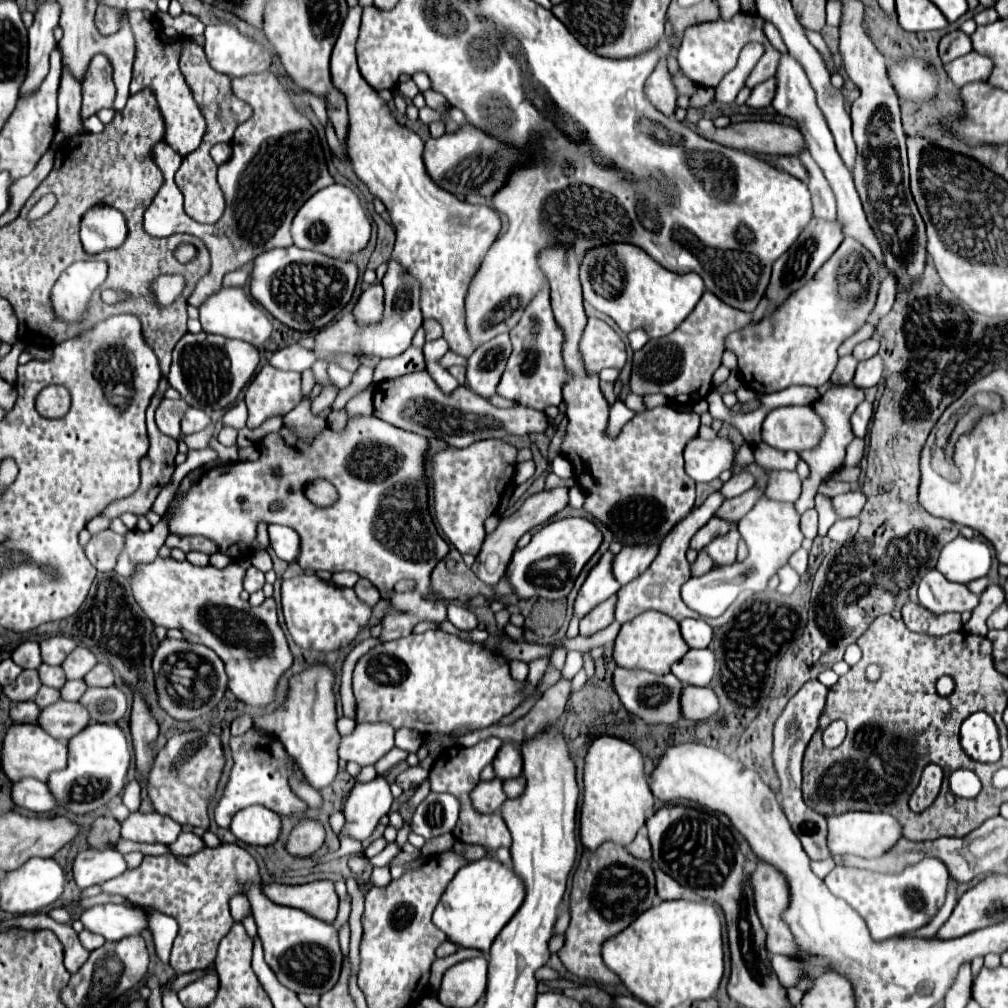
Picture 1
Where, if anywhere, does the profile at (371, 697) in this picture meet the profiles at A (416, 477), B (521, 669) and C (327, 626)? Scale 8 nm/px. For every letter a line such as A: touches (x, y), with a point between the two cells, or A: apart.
A: touches (397, 638)
B: touches (511, 674)
C: apart

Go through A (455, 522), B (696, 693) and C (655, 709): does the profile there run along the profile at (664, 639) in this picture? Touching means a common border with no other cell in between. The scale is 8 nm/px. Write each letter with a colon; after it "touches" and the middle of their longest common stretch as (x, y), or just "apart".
A: apart
B: apart
C: touches (643, 670)

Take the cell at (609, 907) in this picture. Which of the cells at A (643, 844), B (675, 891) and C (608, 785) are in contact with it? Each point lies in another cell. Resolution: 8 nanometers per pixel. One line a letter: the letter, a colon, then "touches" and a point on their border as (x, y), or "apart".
A: touches (636, 855)
B: touches (655, 884)
C: touches (606, 841)

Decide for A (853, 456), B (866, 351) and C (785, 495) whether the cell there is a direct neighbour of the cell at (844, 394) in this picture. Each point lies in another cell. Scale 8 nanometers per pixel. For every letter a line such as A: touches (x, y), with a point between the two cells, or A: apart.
A: touches (845, 451)
B: apart
C: touches (800, 492)

